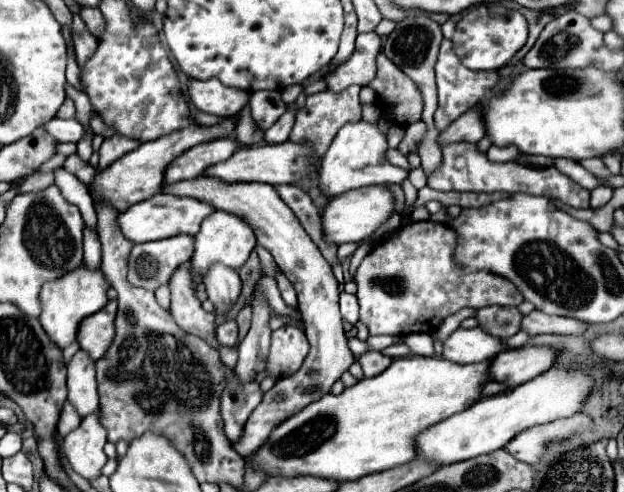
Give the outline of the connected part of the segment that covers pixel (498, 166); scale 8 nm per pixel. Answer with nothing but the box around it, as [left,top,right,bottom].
[429,143,589,209]

